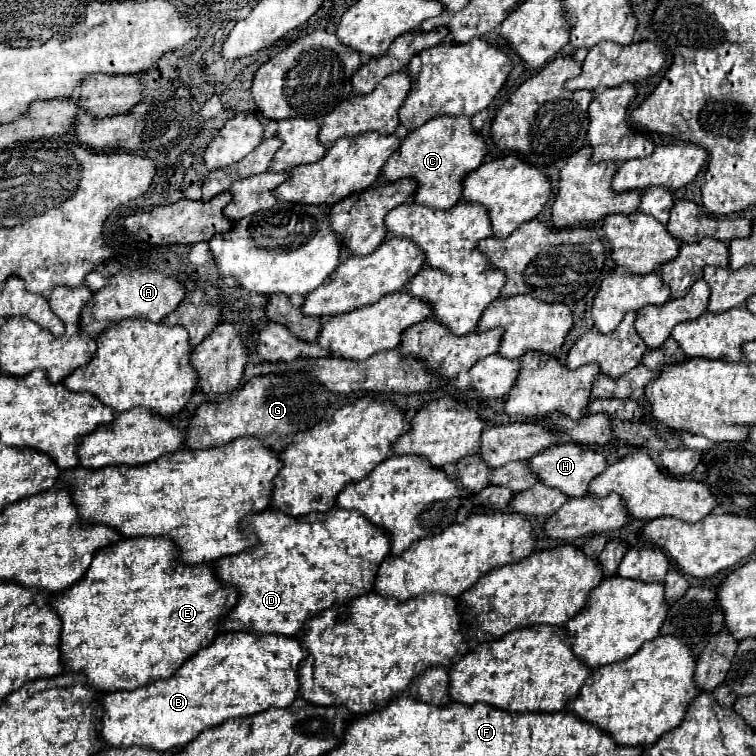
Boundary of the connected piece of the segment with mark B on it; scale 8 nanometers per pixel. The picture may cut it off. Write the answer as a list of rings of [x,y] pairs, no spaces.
[[[222,631],[212,645],[200,649],[188,659],[172,677],[154,679],[152,683],[134,691],[116,691],[102,697],[102,739],[108,747],[152,747],[168,751],[174,747],[188,745],[204,729],[222,725],[234,717],[250,717],[270,707],[290,707],[298,695],[298,667],[308,657],[308,651],[298,639],[284,635],[256,635]]]

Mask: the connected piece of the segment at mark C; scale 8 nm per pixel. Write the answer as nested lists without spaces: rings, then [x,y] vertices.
[[[436,117],[418,131],[410,131],[400,149],[394,151],[390,161],[382,167],[382,177],[388,181],[414,177],[418,179],[418,189],[414,193],[416,203],[434,209],[450,209],[462,199],[464,177],[482,165],[486,153],[486,141],[472,127],[470,117]]]

